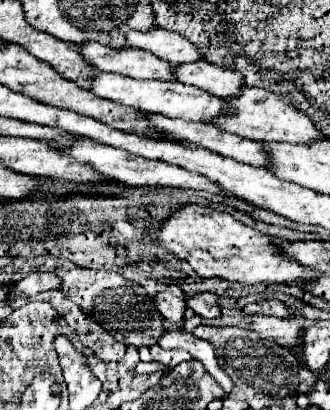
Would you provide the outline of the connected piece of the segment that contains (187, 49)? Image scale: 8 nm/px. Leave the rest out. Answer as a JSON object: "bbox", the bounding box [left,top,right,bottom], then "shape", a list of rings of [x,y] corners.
{"bbox":[127,27,201,63],"shape":[[[153,27],[149,31],[129,31],[127,33],[127,45],[151,51],[163,61],[169,63],[189,63],[201,59],[197,53],[197,47],[189,43],[185,37],[173,31],[165,31],[161,27]]]}

